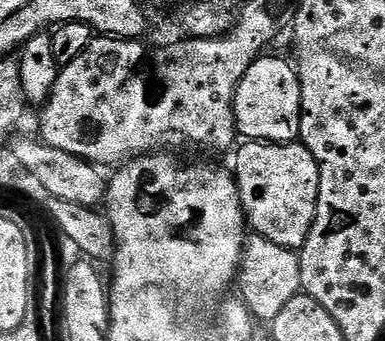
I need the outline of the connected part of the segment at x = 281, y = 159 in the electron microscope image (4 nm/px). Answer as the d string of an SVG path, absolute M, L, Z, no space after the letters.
M246 140L234 156L232 173L238 181L238 195L249 229L281 248L301 251L308 232L312 232L320 196L320 168L310 149L301 144Z

